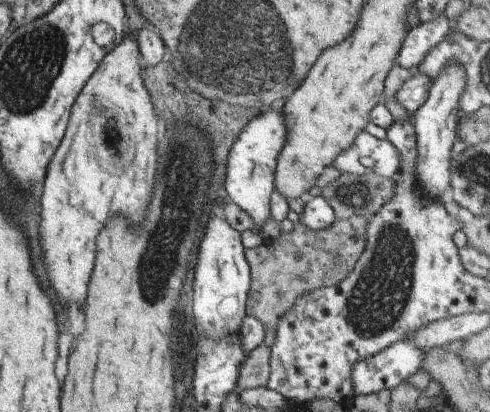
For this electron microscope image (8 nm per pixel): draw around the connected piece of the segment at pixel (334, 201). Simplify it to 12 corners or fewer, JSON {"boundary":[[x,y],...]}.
{"boundary":[[369,174],[340,177],[321,189],[336,219],[369,218],[395,181]]}

